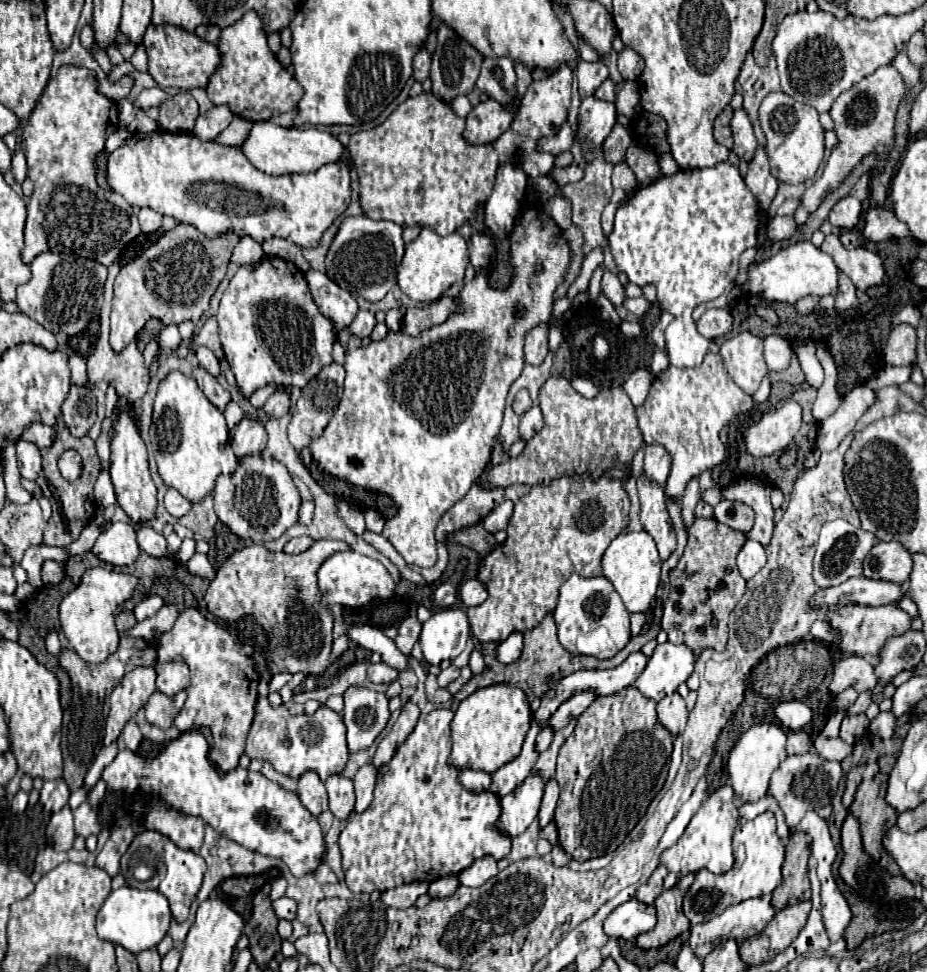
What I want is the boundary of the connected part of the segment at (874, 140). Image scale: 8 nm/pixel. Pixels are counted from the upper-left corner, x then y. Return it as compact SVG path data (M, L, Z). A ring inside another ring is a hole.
M883 66L877 68L871 76L863 78L859 84L855 84L851 90L843 92L839 100L835 100L831 108L831 118L835 122L835 134L839 138L839 144L831 150L831 156L825 166L825 174L809 186L801 200L799 208L795 210L793 218L797 224L805 224L809 214L819 208L823 202L823 196L827 196L831 190L835 190L843 178L853 170L853 166L867 154L877 152L877 154L887 154L893 148L893 124L895 124L895 112L905 96L905 82L901 74L893 66Z

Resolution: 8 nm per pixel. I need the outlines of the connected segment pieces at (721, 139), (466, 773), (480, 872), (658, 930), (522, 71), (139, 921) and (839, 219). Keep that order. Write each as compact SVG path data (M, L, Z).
M727 106L727 108L717 116L715 126L713 126L713 136L715 136L715 140L717 140L719 144L727 146L727 148L731 148L731 144L733 144L731 126L729 126L731 116L733 116L733 108L731 108L731 106Z
M469 768L459 772L459 780L471 792L483 792L483 790L489 790L489 786L491 786L491 774L479 772L479 770L469 770Z
M485 856L483 860L475 860L475 864L471 864L471 868L463 870L459 874L459 880L463 886L481 886L489 878L493 878L497 872L499 872L497 860L493 856Z
M687 874L683 880L679 880L679 884L675 884L675 888L665 890L657 900L655 900L655 908L657 908L657 926L647 932L637 936L637 946L643 950L649 948L659 948L663 944L667 944L669 940L677 938L681 932L689 930L689 920L685 918L681 904L683 904L683 896L687 894L689 886L693 884L695 876Z
M515 62L515 74L517 74L517 84L515 84L515 92L517 96L523 96L527 86L531 84L531 70L527 70L523 64Z
M123 886L119 890L113 890L105 900L105 904L101 906L97 914L97 934L103 940L121 944L129 952L139 954L143 950L155 948L163 940L163 936L169 930L169 922L171 922L171 910L163 894L155 890L137 890Z
M855 196L841 198L829 212L829 222L841 230L851 230L857 226L861 216L861 202Z

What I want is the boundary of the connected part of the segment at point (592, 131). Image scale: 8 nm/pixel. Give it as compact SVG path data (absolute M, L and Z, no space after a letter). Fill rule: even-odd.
M589 96L581 102L579 108L579 132L585 136L585 140L601 148L603 140L609 136L609 132L615 126L615 104L605 100L595 100Z

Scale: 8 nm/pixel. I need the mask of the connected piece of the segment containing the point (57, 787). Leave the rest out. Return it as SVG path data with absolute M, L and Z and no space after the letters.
M61 778L59 780L47 780L43 784L39 800L47 812L59 812L69 802L69 788Z

